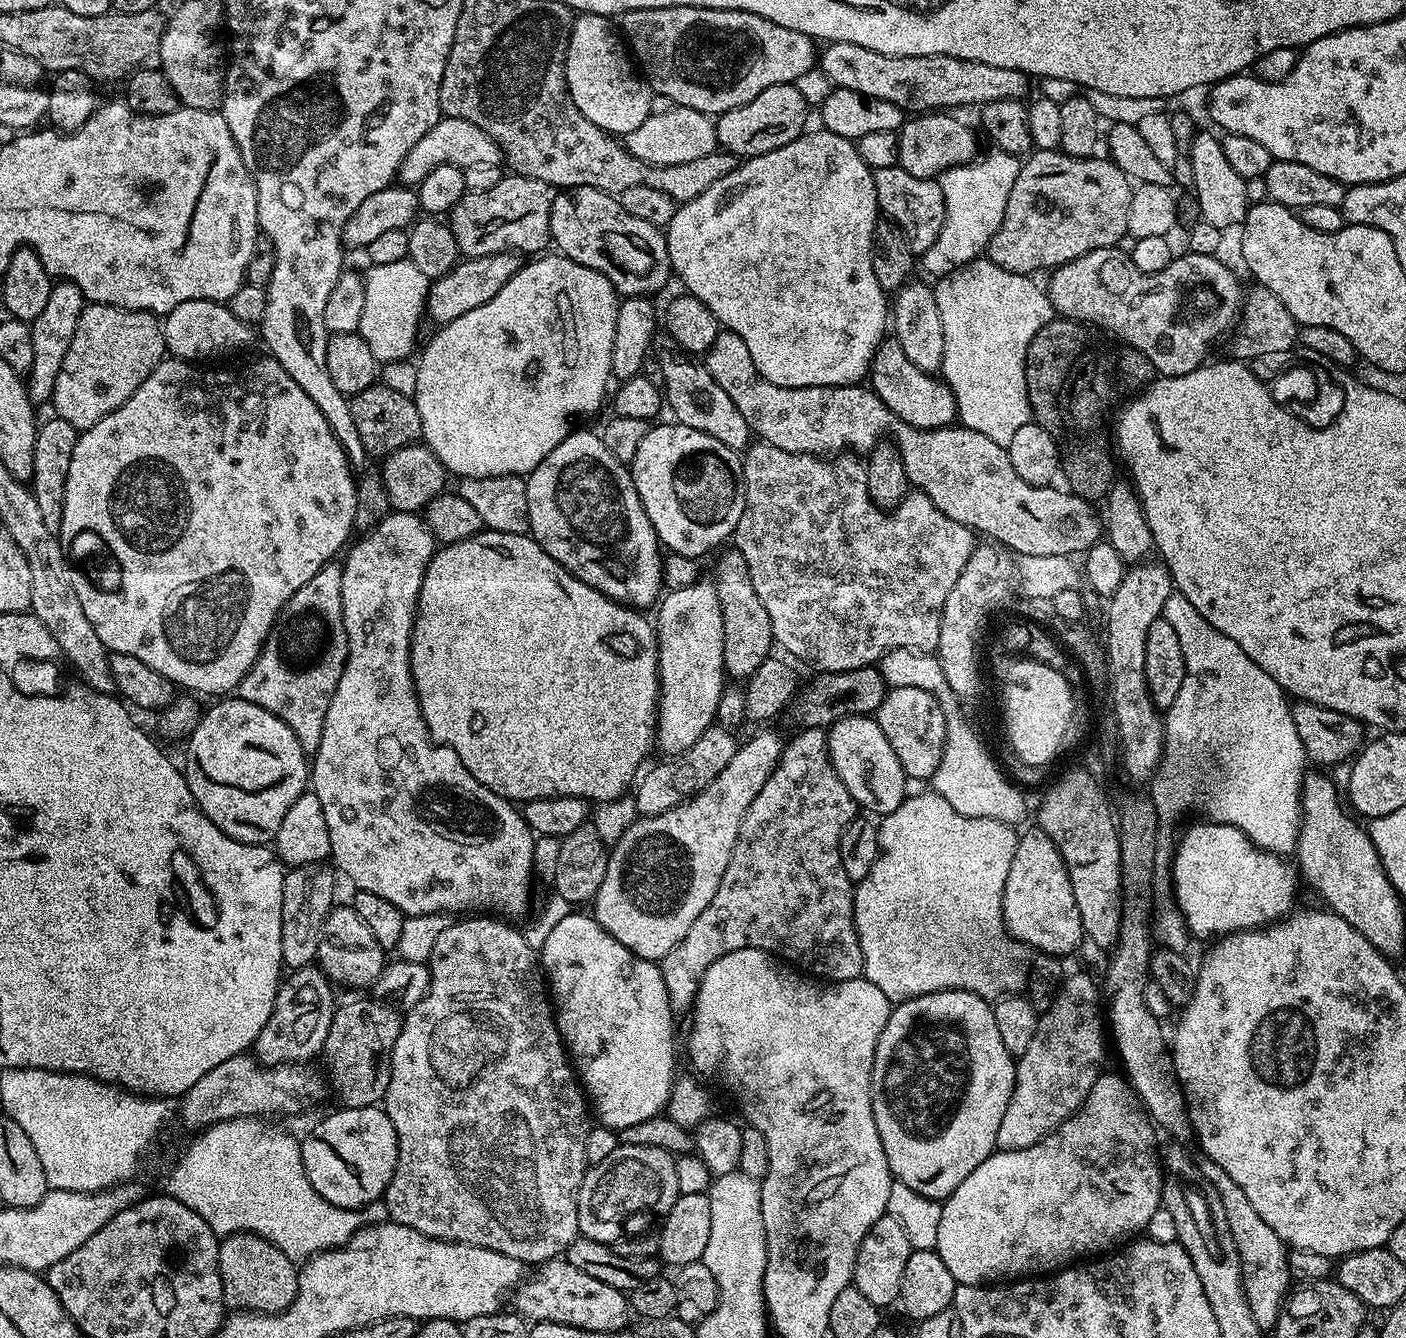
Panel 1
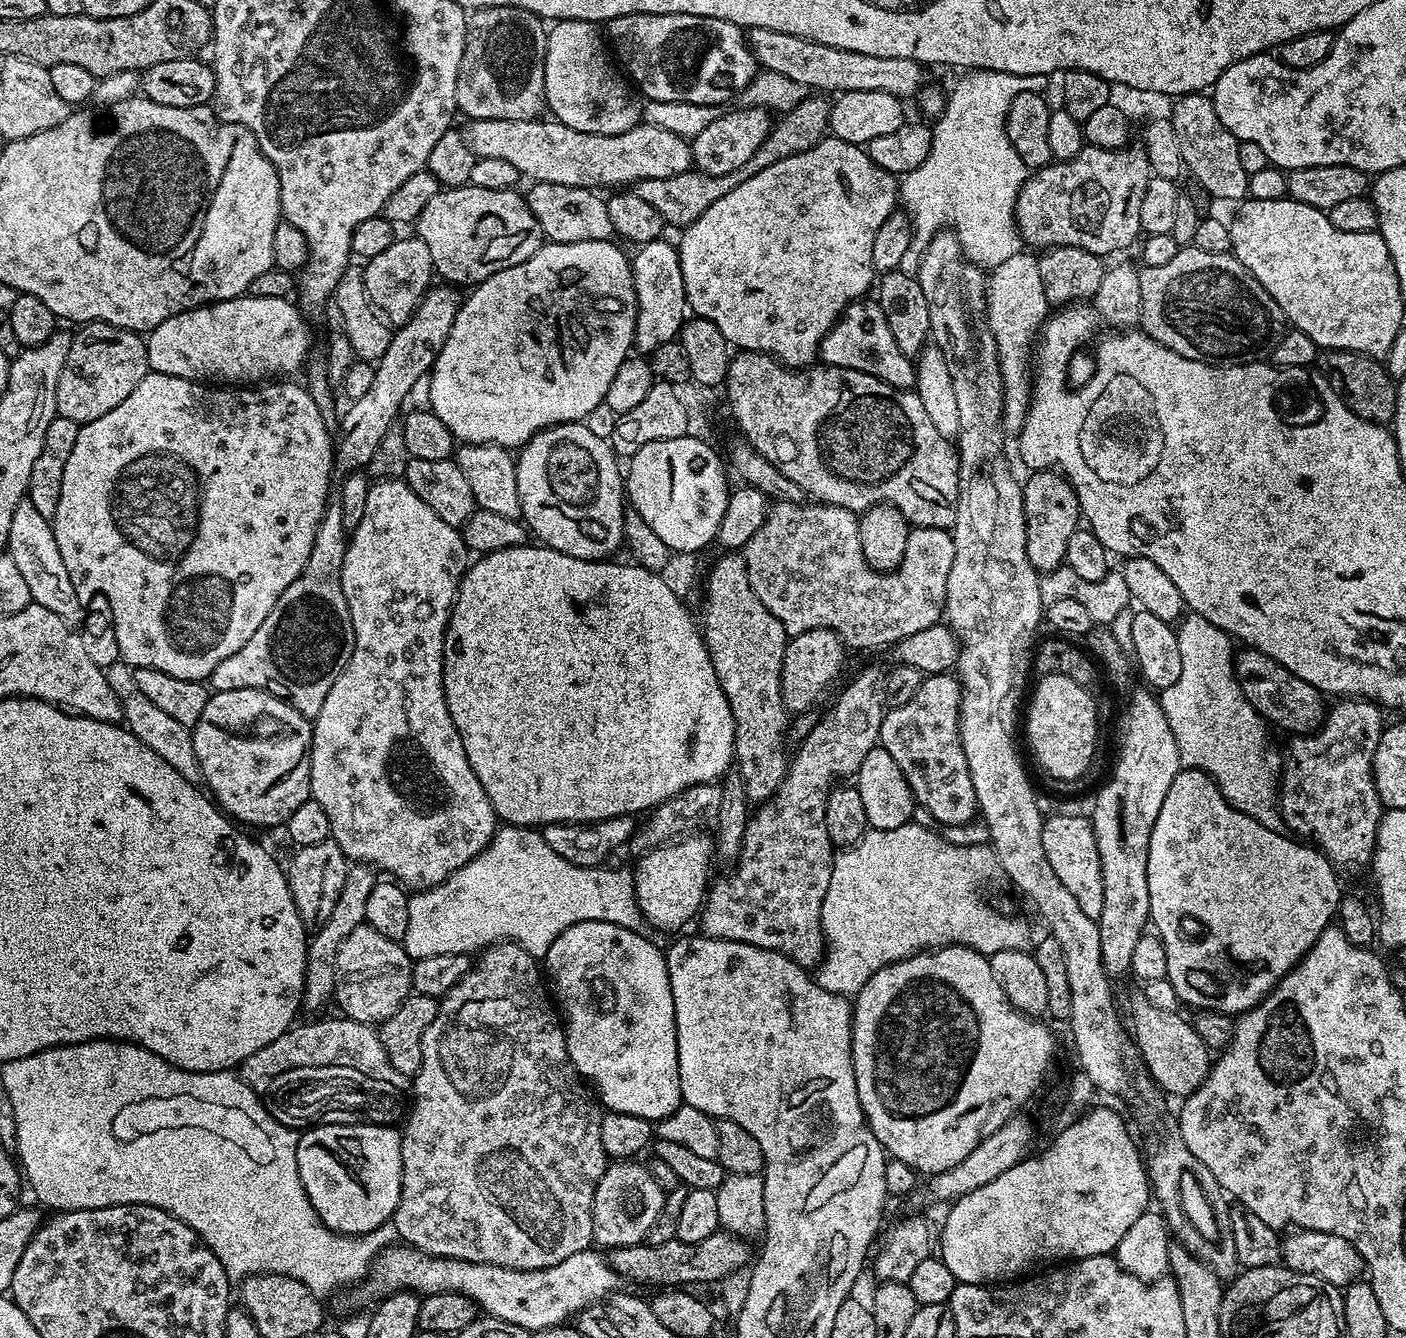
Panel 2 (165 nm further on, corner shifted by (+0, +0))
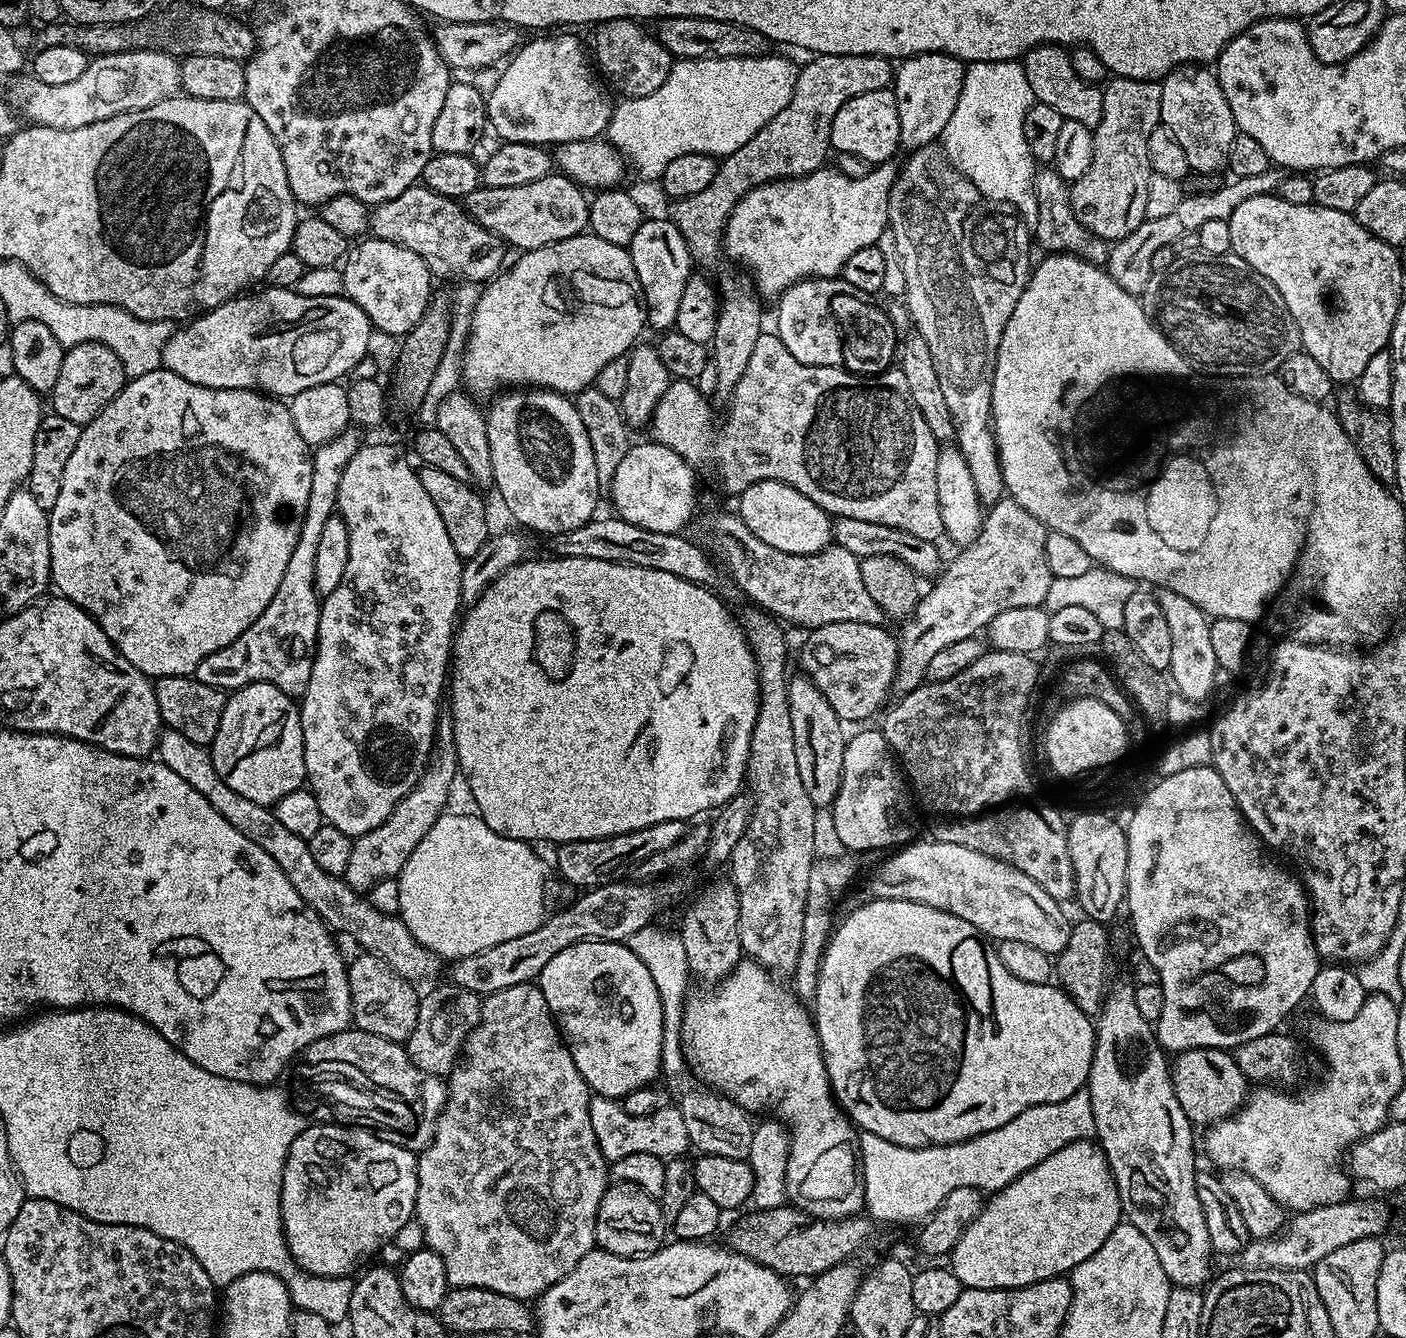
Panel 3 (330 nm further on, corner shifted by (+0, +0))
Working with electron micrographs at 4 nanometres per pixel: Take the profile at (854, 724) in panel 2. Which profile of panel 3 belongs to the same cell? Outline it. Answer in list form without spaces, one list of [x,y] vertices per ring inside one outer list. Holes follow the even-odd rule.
[[[1001,498],[984,513],[984,521],[980,524],[980,533],[975,544],[965,547],[935,579],[932,589],[921,595],[920,601],[912,615],[899,625],[898,643],[900,645],[900,666],[896,669],[897,693],[912,692],[925,683],[924,671],[938,650],[951,646],[954,642],[962,642],[962,638],[983,633],[989,622],[998,618],[1002,610],[1018,610],[1018,606],[1041,606],[1046,594],[1050,591],[1050,566],[1046,566],[1046,538],[1048,529],[1030,510],[1022,510],[1018,502],[1010,498]]]

